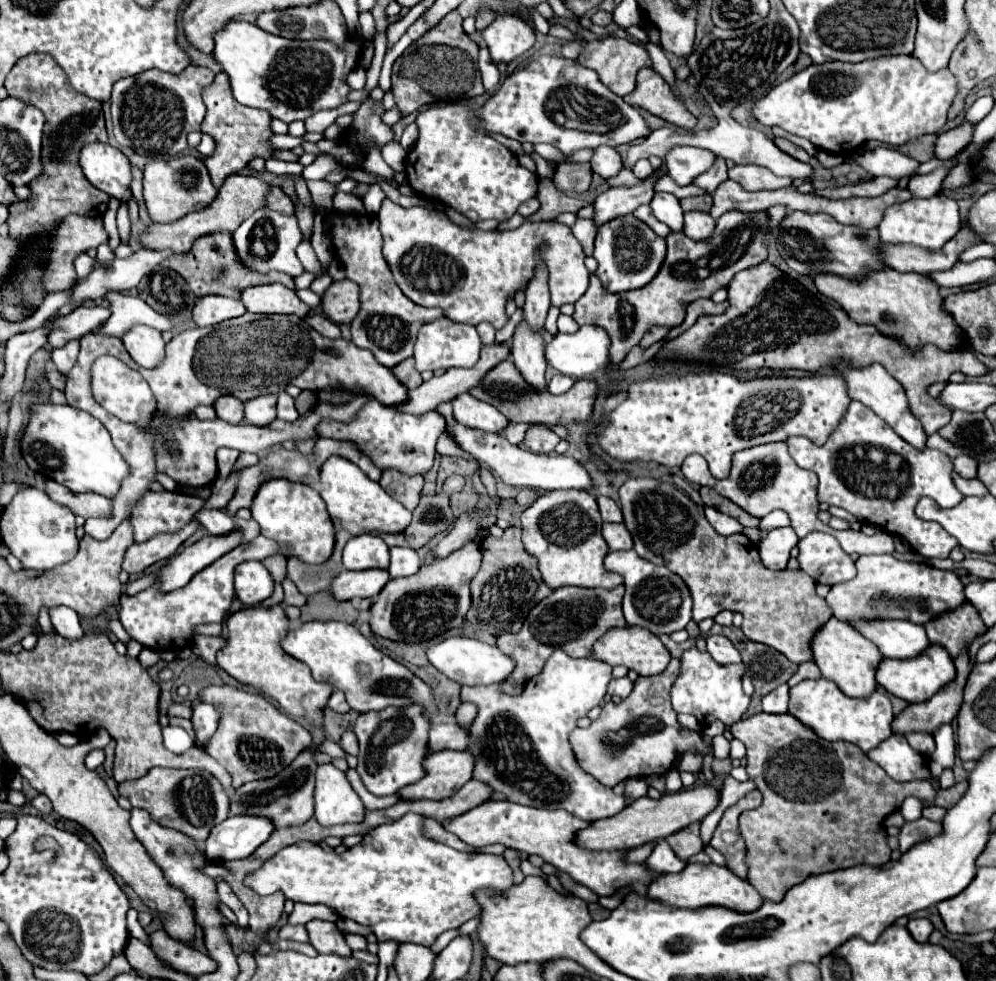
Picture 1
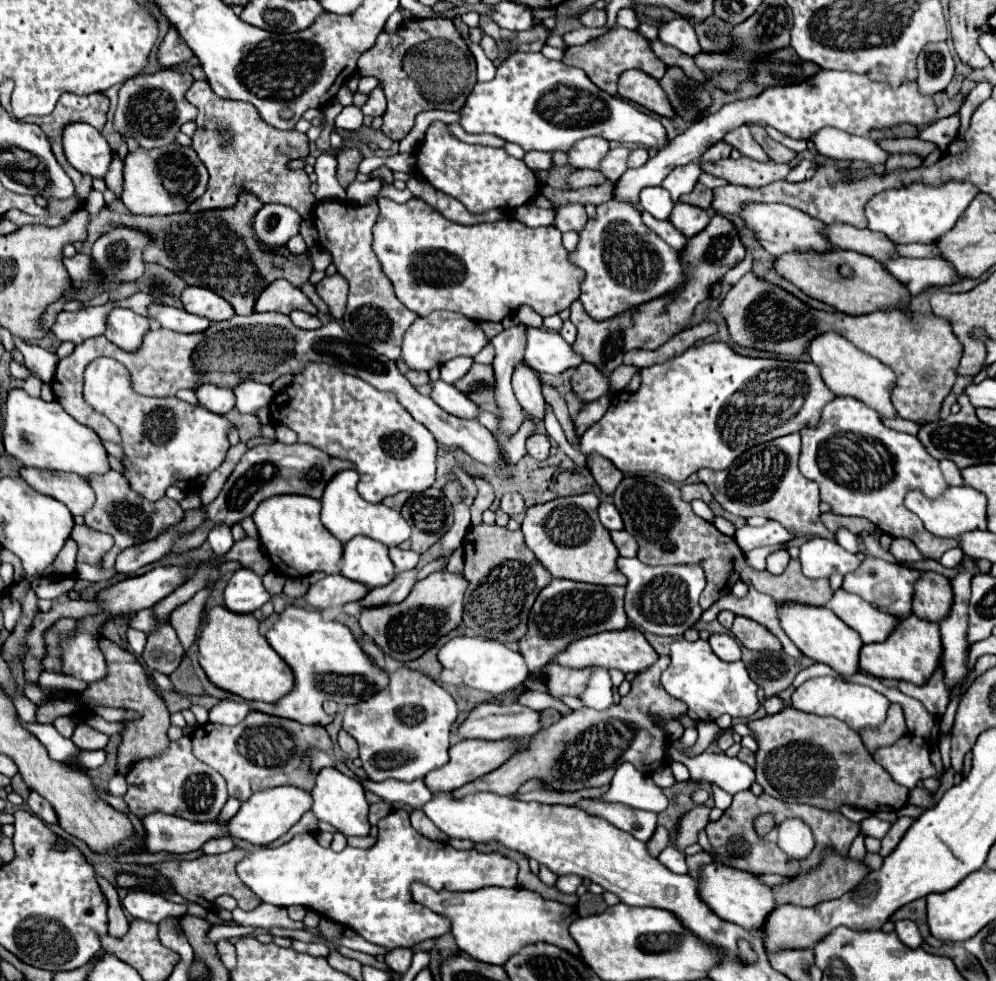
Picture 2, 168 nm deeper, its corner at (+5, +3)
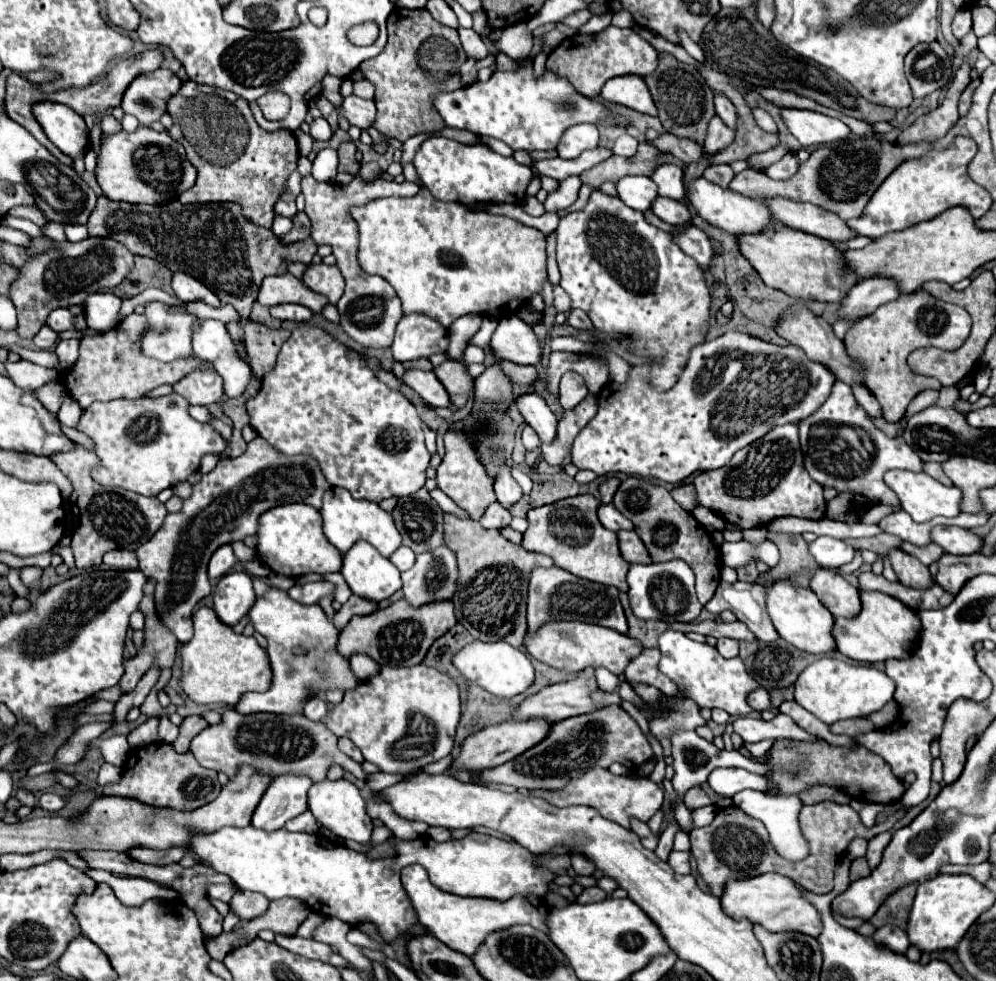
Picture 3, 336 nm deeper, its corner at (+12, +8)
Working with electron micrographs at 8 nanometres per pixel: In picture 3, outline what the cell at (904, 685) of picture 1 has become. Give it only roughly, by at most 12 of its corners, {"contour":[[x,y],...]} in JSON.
{"contour":[[861,593],[855,619],[835,619],[837,651],[861,663],[907,659],[919,613]]}

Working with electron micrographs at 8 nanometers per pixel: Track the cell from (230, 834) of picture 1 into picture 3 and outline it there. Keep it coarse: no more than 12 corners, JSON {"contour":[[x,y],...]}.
{"contour":[[273,777],[251,825],[277,831],[307,811],[309,777]]}

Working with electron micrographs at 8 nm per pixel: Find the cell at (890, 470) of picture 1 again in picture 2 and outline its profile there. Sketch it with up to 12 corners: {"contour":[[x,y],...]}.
{"contour":[[852,396],[800,434],[800,472],[834,514],[932,560],[958,546],[904,506],[948,488],[916,436]]}

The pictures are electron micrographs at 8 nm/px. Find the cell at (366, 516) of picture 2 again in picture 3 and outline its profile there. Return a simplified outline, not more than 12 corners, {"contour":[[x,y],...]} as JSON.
{"contour":[[325,491],[325,537],[341,553],[359,539],[385,557],[401,545],[391,513]]}

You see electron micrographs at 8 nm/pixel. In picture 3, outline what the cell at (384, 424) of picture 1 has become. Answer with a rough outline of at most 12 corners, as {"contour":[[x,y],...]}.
{"contour":[[319,327],[247,401],[285,455],[379,503],[425,485],[415,405]]}

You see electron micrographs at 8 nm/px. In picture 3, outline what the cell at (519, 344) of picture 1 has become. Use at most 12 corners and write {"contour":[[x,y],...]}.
{"contour":[[539,393],[517,397],[517,409],[543,443],[553,441],[557,417]]}

